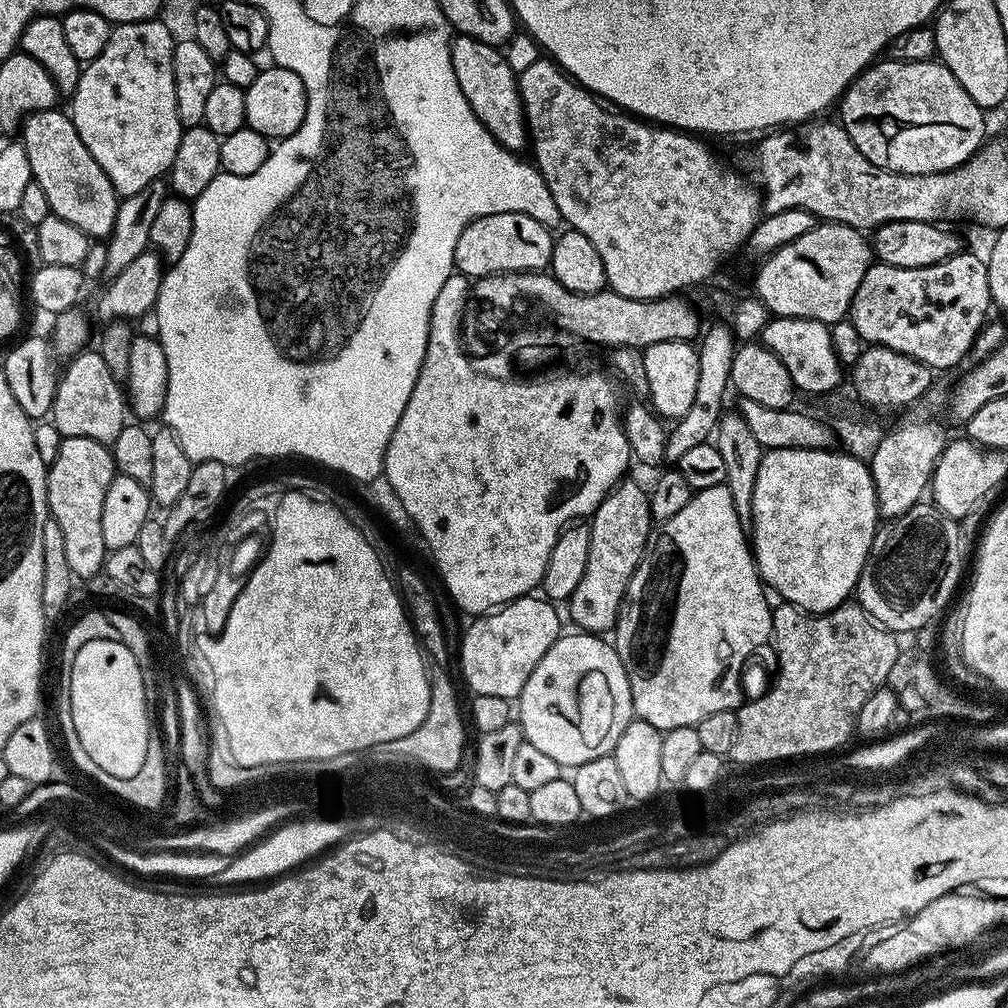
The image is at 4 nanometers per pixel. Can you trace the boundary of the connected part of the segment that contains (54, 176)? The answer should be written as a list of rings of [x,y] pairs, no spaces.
[[[61,109],[31,112],[21,123],[22,137],[30,161],[33,181],[42,187],[51,213],[76,226],[91,239],[105,239],[113,230],[119,197],[105,171],[81,140],[71,117]]]

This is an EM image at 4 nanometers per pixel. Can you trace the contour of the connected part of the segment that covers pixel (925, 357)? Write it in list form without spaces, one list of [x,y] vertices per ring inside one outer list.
[[[961,251],[941,264],[925,268],[899,268],[889,264],[873,263],[866,270],[862,282],[852,299],[850,321],[857,328],[865,345],[881,344],[890,350],[898,350],[933,370],[952,368],[972,350],[976,336],[989,319],[988,308],[992,304],[988,265],[972,252]]]

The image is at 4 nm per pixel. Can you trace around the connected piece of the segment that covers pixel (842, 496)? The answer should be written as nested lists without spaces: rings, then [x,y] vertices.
[[[774,448],[765,451],[762,462],[758,466],[758,478],[754,482],[754,502],[752,503],[752,523],[750,525],[750,547],[756,557],[756,571],[769,589],[780,595],[781,601],[793,604],[803,612],[819,614],[834,610],[839,604],[845,603],[855,593],[856,583],[862,574],[862,566],[872,549],[876,530],[882,517],[878,498],[874,488],[874,478],[871,467],[863,459],[849,455],[844,450],[798,450],[797,448]]]

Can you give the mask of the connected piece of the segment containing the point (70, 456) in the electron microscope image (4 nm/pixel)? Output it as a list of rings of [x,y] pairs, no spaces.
[[[63,437],[60,441],[58,459],[48,468],[48,510],[50,518],[58,522],[62,530],[62,543],[66,546],[66,562],[70,565],[73,577],[85,582],[92,575],[104,570],[104,557],[110,549],[102,542],[102,502],[106,502],[106,490],[110,490],[110,482],[118,471],[111,447],[102,442],[94,442],[94,438]]]

